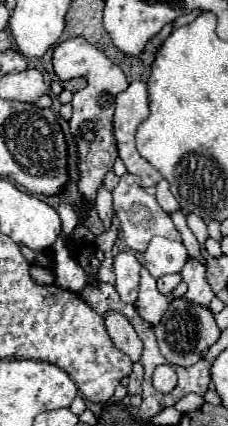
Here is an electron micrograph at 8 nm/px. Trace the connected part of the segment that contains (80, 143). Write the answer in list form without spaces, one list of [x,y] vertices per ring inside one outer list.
[[[83,37],[67,39],[67,41],[63,41],[55,47],[53,69],[55,69],[55,73],[61,81],[67,81],[67,79],[73,79],[73,77],[85,77],[87,79],[87,87],[73,95],[73,101],[71,101],[73,117],[69,121],[71,135],[77,143],[77,153],[79,153],[77,189],[79,189],[79,193],[83,195],[83,199],[87,203],[87,207],[81,211],[81,217],[87,219],[89,205],[95,201],[97,189],[101,187],[101,181],[103,181],[105,173],[111,171],[111,167],[117,159],[115,137],[113,137],[113,131],[111,131],[113,111],[115,111],[115,97],[117,97],[117,93],[127,89],[129,83],[125,79],[125,73]]]

